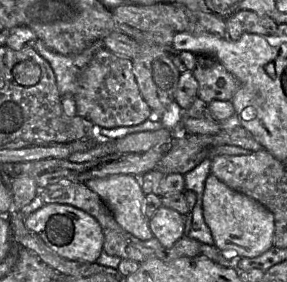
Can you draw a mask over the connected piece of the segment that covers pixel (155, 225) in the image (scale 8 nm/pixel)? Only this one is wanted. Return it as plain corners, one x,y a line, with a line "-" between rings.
161,205
149,219
149,227
153,237
169,248
183,235
184,216

